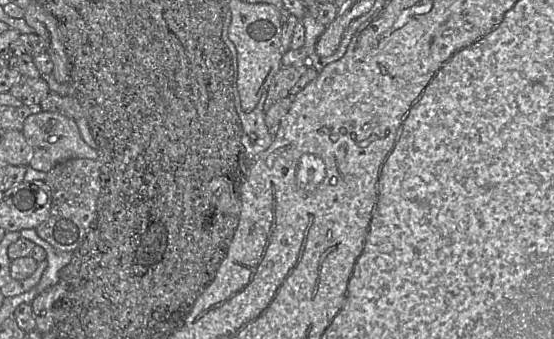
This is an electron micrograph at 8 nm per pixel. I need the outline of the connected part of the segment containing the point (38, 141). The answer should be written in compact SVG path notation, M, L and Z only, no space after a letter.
M42 111L29 115L22 133L31 147L28 166L48 173L57 164L71 159L98 160L96 148L91 148L82 138L76 121L57 112Z

